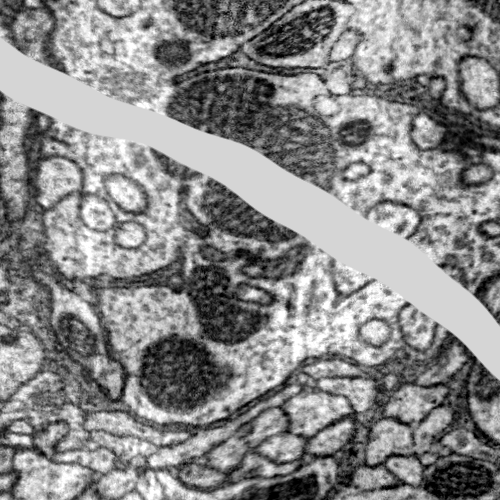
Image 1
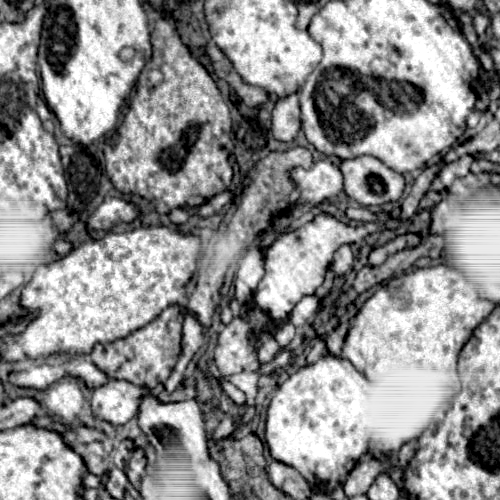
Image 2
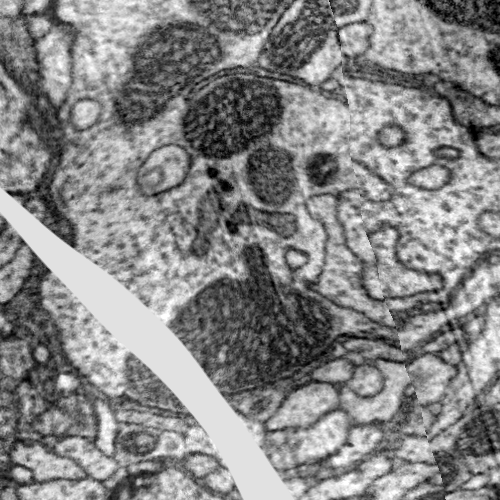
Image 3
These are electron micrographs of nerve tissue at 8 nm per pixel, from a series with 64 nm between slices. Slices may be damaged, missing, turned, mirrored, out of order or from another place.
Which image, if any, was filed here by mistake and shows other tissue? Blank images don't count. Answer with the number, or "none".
2

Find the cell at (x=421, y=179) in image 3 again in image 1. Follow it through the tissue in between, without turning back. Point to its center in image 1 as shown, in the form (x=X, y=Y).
(x=479, y=173)

